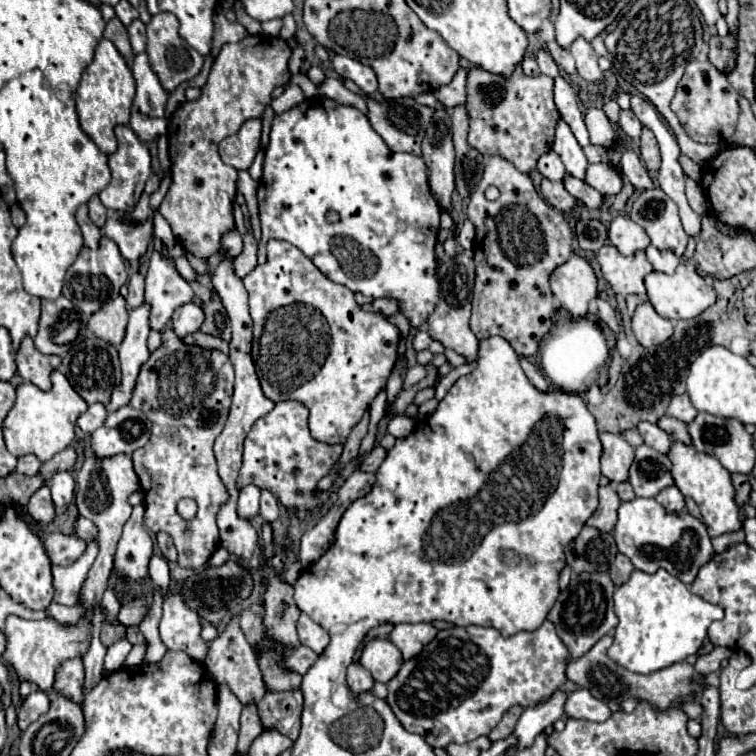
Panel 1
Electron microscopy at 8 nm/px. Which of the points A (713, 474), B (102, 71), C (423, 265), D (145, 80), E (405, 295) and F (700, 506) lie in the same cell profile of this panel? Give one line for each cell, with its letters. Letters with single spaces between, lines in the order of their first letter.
A F
B
C E
D

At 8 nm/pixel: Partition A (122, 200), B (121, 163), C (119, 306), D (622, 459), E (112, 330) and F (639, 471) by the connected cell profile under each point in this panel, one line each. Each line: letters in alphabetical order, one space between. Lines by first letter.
A B
C E
D
F

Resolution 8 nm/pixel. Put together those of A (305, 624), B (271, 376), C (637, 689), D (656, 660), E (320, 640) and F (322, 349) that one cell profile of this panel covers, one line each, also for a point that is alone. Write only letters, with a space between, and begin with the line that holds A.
A E
B F
C
D

